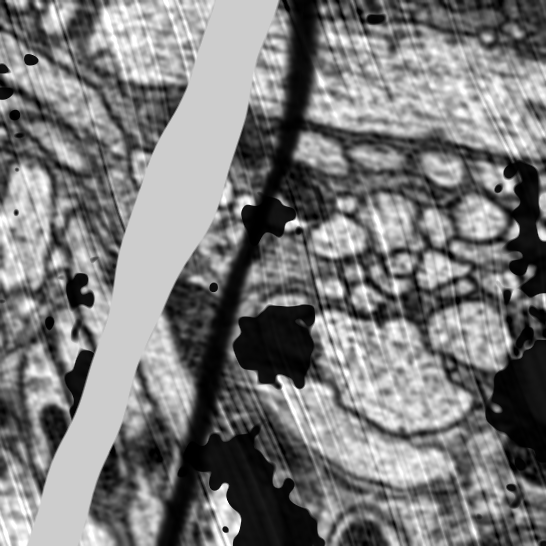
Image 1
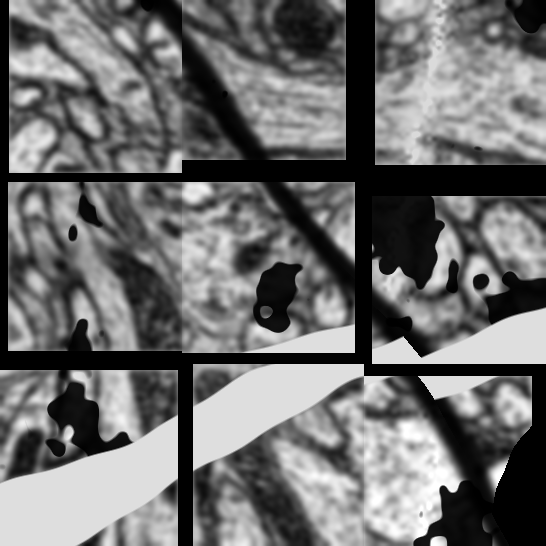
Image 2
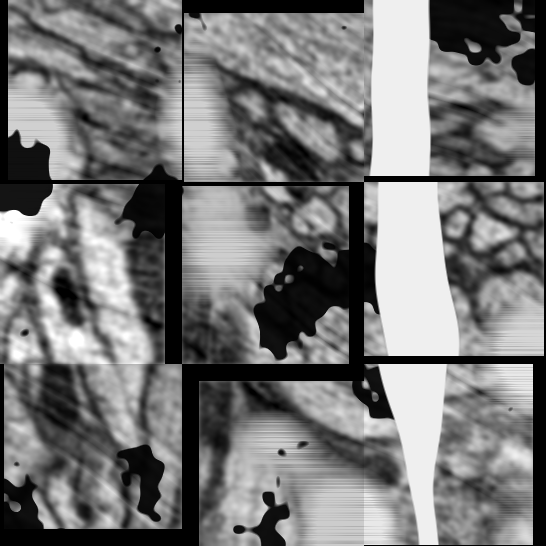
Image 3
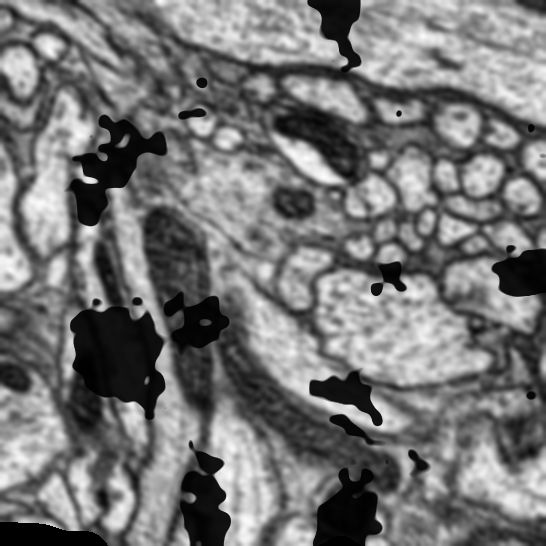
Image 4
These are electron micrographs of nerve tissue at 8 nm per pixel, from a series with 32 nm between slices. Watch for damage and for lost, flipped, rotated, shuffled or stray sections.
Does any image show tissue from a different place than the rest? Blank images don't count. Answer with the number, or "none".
none

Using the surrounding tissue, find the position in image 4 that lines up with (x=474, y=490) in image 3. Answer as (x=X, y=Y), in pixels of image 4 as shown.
(x=446, y=508)

